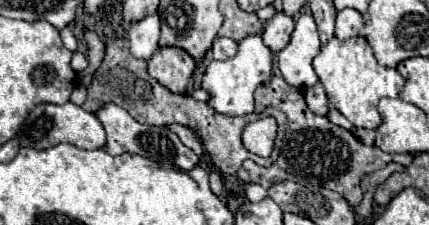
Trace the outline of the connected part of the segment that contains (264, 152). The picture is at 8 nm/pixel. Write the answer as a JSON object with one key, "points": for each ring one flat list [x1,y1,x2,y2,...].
{"points":[[261,118,251,122,243,132,243,144,249,152,267,158,273,150,273,140,277,136,277,122,275,118]]}

